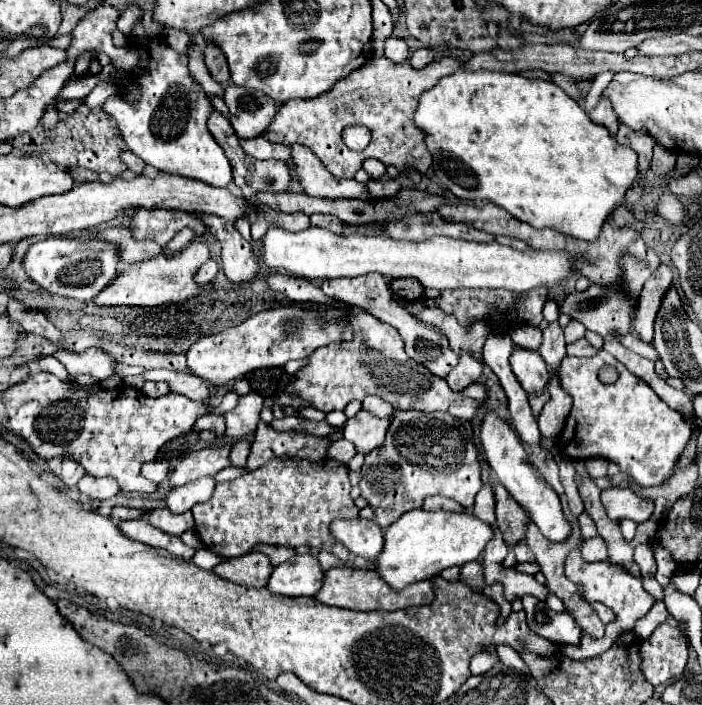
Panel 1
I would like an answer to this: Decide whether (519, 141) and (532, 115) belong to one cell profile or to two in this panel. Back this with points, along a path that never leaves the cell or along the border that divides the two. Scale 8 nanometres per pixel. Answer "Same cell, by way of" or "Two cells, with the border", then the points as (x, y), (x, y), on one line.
Same cell, by way of (529, 131)

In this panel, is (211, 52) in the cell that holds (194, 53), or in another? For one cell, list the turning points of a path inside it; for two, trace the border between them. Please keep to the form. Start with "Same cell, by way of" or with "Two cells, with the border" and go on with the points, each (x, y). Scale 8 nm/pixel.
Two cells, with the border (204, 47), (204, 63), (206, 64), (207, 70), (210, 72), (211, 78), (214, 79), (216, 83), (221, 84), (221, 86), (225, 88)

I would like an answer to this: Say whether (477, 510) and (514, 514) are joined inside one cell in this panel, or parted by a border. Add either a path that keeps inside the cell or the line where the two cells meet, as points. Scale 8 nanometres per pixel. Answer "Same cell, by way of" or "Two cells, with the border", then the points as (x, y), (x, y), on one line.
Two cells, with the border (491, 485), (495, 497), (495, 516), (497, 523), (496, 529)

